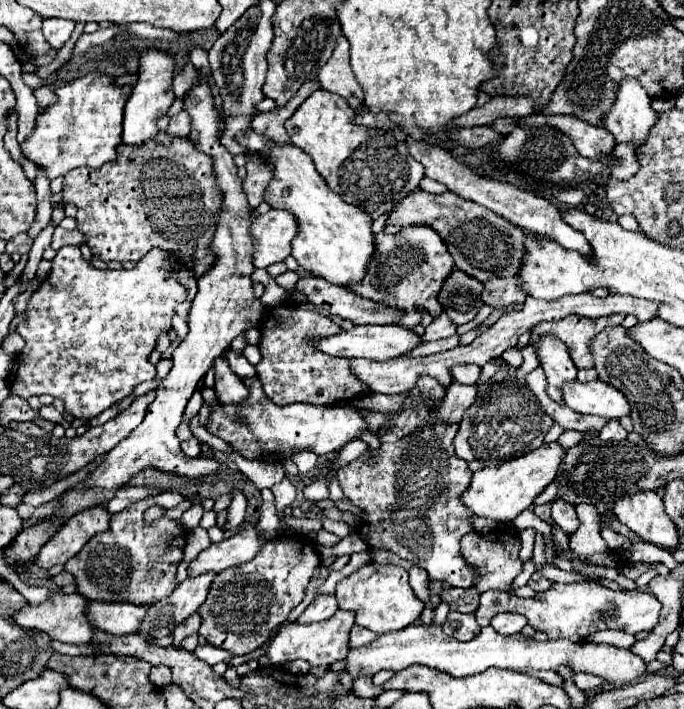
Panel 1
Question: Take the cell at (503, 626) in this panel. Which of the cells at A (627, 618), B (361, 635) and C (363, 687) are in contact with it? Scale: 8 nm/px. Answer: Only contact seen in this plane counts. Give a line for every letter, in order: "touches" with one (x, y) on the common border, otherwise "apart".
A: touches (511, 612)
B: apart
C: apart

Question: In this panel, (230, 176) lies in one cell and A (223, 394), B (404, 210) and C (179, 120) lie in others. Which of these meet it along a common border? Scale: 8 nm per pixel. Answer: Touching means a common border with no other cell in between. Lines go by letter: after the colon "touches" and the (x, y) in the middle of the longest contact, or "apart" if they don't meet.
A: touches (214, 358)
B: apart
C: touches (188, 121)

